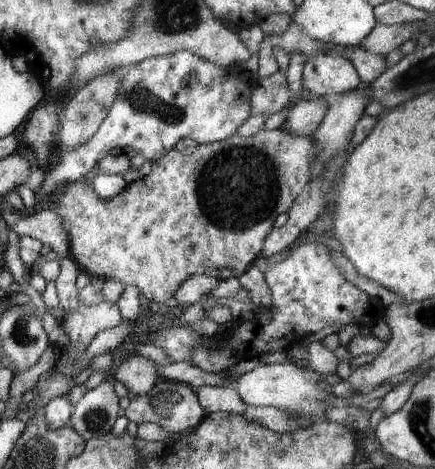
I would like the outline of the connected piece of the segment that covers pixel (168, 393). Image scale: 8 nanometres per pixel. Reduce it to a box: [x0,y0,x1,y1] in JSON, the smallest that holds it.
[122,377,206,434]

